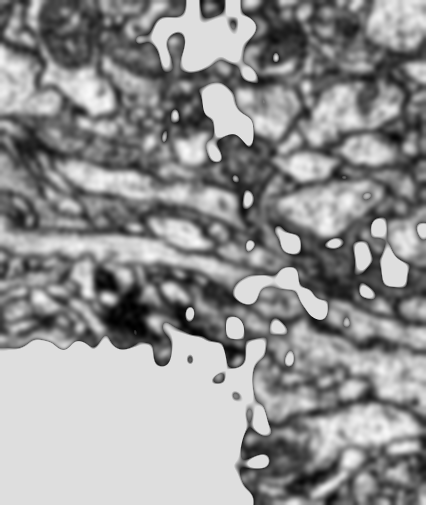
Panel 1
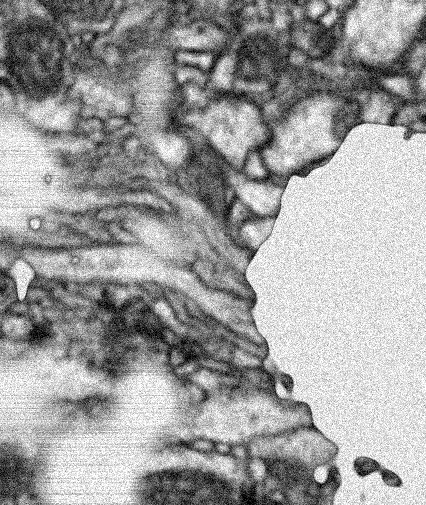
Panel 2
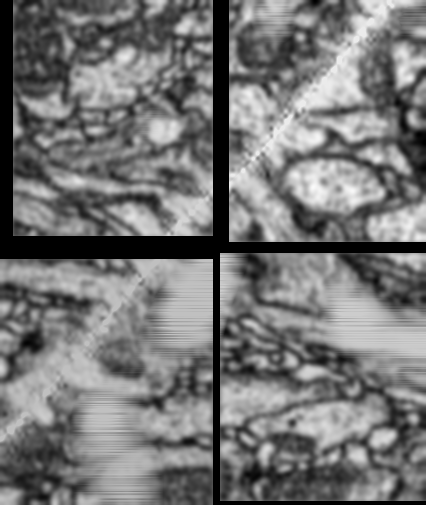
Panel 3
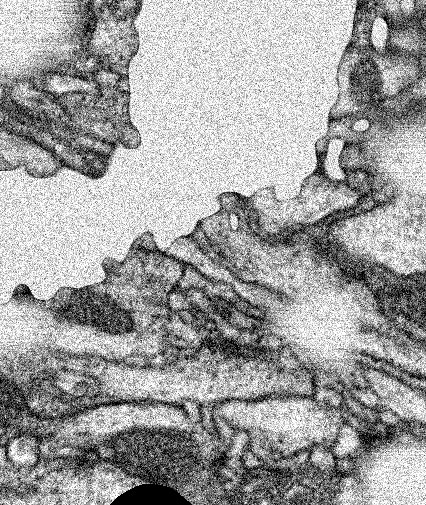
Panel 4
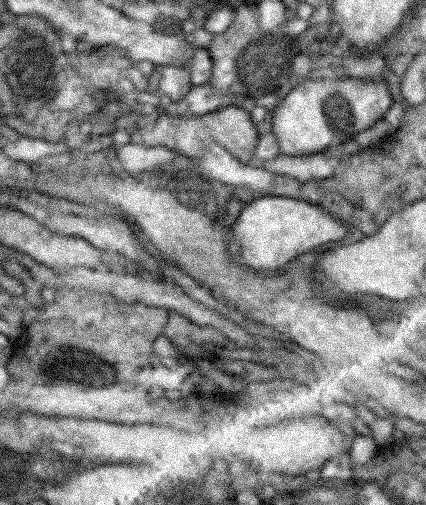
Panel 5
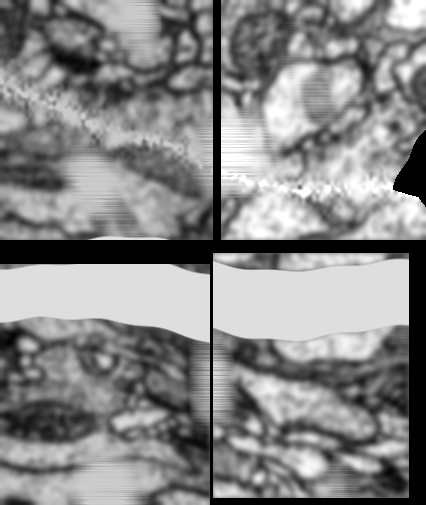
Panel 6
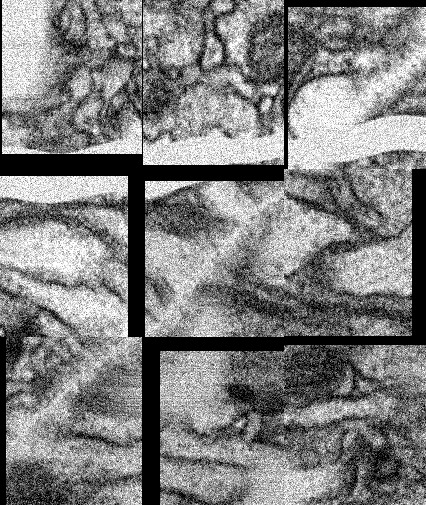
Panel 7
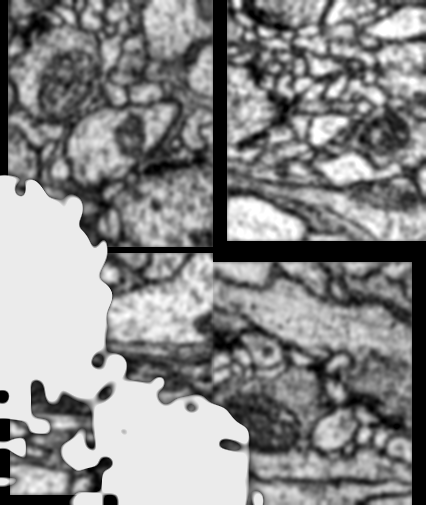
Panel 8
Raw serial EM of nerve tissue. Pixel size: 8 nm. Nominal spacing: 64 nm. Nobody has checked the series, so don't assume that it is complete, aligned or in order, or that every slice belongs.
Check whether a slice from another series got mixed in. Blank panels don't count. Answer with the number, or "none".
none

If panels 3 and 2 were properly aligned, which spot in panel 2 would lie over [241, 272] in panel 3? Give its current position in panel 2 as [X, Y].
[218, 294]

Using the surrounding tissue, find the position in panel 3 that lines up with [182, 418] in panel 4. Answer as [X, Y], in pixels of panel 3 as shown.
[198, 455]

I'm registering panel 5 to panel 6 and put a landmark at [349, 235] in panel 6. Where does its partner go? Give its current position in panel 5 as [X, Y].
[363, 244]

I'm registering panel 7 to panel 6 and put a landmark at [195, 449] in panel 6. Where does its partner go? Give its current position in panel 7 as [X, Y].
[279, 439]

